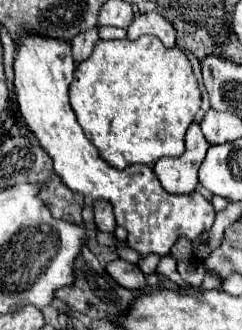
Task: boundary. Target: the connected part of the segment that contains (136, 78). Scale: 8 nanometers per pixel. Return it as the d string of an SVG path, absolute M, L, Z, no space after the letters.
M152 35L136 41L100 39L92 55L74 71L70 105L100 157L124 169L132 163L154 165L160 157L184 153L184 135L200 109L200 91L192 65L178 47L168 49Z

